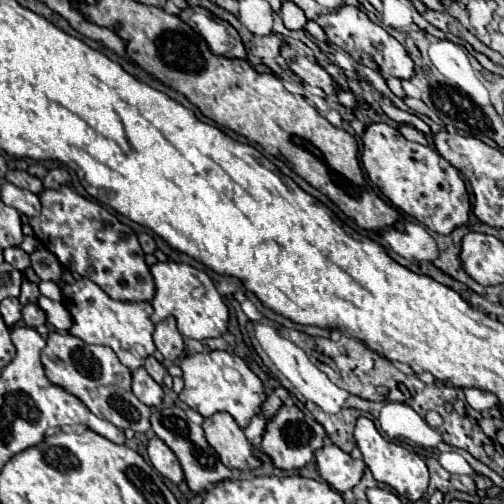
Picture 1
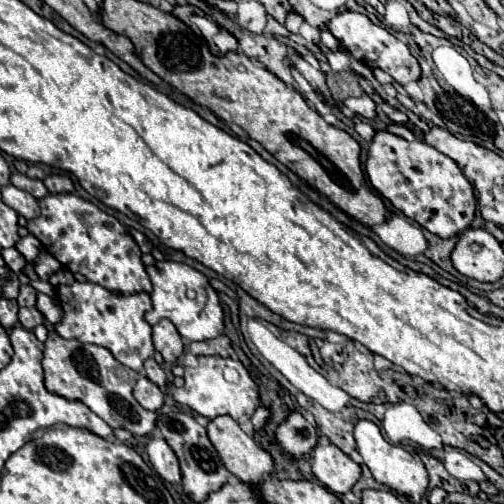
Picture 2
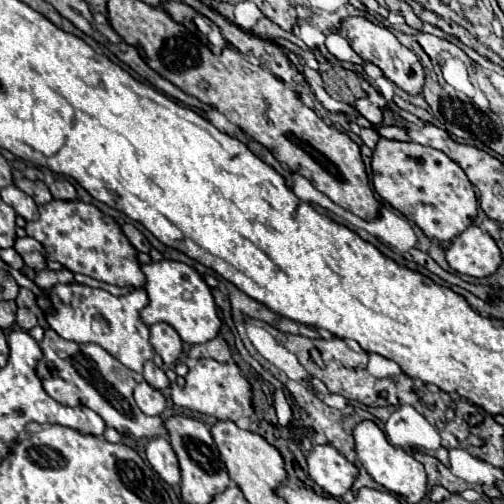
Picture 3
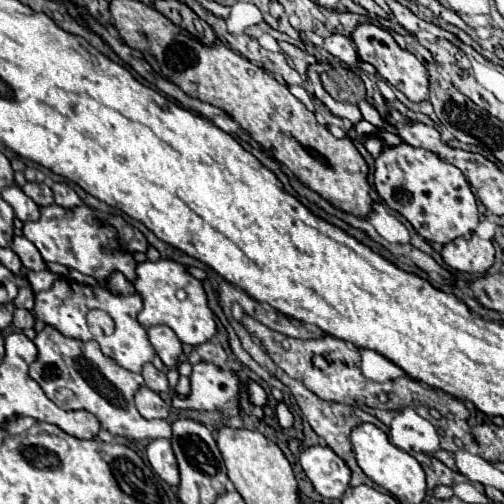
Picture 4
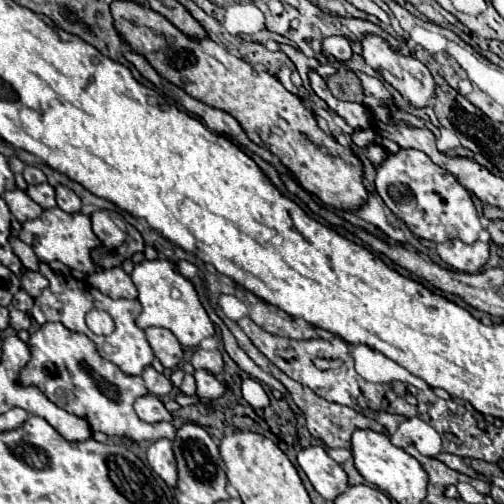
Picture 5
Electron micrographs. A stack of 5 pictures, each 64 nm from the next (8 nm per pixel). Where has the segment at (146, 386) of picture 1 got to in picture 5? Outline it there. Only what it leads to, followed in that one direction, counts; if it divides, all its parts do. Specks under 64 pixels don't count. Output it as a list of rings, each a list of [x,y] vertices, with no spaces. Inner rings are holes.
[[[152,394],[138,398],[136,404],[134,404],[134,410],[136,410],[136,414],[138,414],[140,420],[150,422],[150,424],[154,424],[154,422],[172,422],[170,412],[168,412],[168,410],[164,408],[164,404],[162,404],[156,396],[152,396]]]

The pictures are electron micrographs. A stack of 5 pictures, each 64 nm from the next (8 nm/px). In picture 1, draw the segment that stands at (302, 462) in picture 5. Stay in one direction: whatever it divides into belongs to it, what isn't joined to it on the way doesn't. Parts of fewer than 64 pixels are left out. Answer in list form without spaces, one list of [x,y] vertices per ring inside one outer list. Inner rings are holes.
[[[328,444],[316,450],[316,468],[320,476],[336,490],[346,492],[352,490],[366,468],[364,460],[354,460],[350,454],[340,450],[336,444]]]

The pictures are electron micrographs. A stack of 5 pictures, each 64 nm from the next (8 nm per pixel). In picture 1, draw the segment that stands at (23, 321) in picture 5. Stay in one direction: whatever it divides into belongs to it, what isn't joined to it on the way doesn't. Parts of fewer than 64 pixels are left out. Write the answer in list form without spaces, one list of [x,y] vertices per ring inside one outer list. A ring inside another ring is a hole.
[[[28,304],[22,308],[22,320],[26,326],[38,328],[40,324],[44,324],[44,312],[36,304]]]

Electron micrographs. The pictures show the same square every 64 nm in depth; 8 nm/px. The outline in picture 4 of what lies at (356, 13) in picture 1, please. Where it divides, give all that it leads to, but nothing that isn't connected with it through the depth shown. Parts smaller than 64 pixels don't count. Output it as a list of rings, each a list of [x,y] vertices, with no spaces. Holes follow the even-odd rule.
[[[360,24],[356,26],[356,30],[352,32],[352,40],[358,48],[358,54],[364,62],[372,64],[376,68],[376,72],[394,88],[398,88],[408,100],[412,102],[422,102],[428,98],[428,70],[426,66],[408,50],[402,50],[390,32],[386,32],[384,28],[372,26],[372,24]]]

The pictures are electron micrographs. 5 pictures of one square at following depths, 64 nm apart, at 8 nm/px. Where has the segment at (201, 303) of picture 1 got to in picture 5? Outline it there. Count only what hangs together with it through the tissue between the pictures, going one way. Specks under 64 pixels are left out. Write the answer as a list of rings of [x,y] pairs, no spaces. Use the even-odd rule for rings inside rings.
[[[160,258],[144,260],[134,266],[130,276],[138,288],[138,300],[142,304],[142,312],[136,318],[138,328],[142,330],[150,326],[166,328],[178,338],[182,346],[198,346],[204,338],[214,334],[214,324],[210,322],[206,310],[202,308],[192,282],[176,272],[174,262]]]

